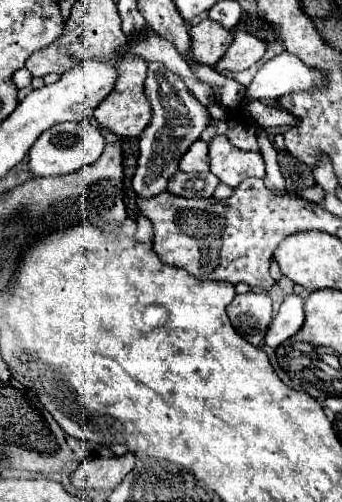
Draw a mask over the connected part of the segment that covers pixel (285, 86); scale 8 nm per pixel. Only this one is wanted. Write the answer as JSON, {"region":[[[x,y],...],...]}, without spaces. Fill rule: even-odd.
{"region":[[[284,51],[258,69],[252,85],[246,89],[246,97],[280,99],[294,91],[320,87],[324,85],[324,79],[326,75],[322,71],[312,71],[294,55]]]}

